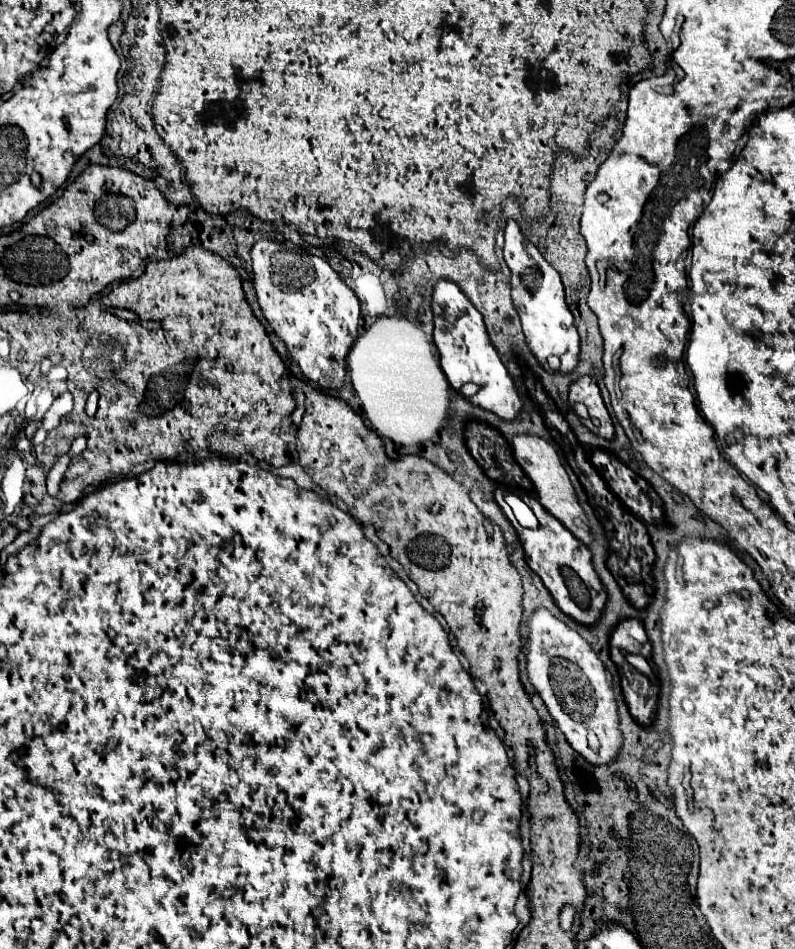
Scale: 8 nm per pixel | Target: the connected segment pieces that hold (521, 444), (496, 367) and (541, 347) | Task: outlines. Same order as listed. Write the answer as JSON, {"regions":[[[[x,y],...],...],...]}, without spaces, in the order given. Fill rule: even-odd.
{"regions":[[[[527,433],[513,435],[513,443],[511,445],[513,445],[515,461],[521,465],[521,469],[525,471],[525,475],[531,479],[539,503],[555,519],[559,519],[581,543],[591,545],[593,543],[593,535],[591,535],[591,529],[587,525],[587,517],[585,517],[585,513],[583,513],[583,509],[581,509],[581,505],[577,501],[575,489],[573,489],[571,481],[569,481],[569,475],[567,475],[561,459],[559,459],[559,453],[557,453],[555,445],[549,443],[549,441],[543,441],[537,435],[527,435]]],[[[439,279],[433,287],[433,299],[431,299],[431,309],[433,309],[433,321],[435,321],[435,345],[441,355],[441,367],[455,391],[459,391],[465,383],[477,383],[481,389],[469,399],[471,403],[489,409],[497,413],[503,419],[515,419],[521,411],[521,401],[515,391],[513,379],[509,377],[505,365],[501,363],[495,347],[489,341],[489,335],[485,331],[485,323],[481,313],[473,307],[473,303],[463,295],[457,283],[451,279]],[[449,325],[451,331],[445,333],[443,327]]],[[[515,219],[507,221],[503,255],[507,267],[511,269],[513,305],[521,317],[525,341],[531,353],[539,359],[539,363],[545,369],[549,369],[547,357],[557,355],[561,359],[561,371],[571,373],[579,359],[579,333],[573,325],[573,315],[565,303],[565,291],[559,273],[545,261],[539,249],[531,241],[527,241]]]]}

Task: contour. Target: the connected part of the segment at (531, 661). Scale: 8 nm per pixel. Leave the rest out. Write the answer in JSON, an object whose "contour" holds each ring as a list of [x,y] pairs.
{"contour":[[[545,607],[535,609],[529,617],[527,675],[557,727],[579,755],[593,765],[611,763],[617,757],[623,737],[619,731],[611,673],[605,669],[591,645]]]}

